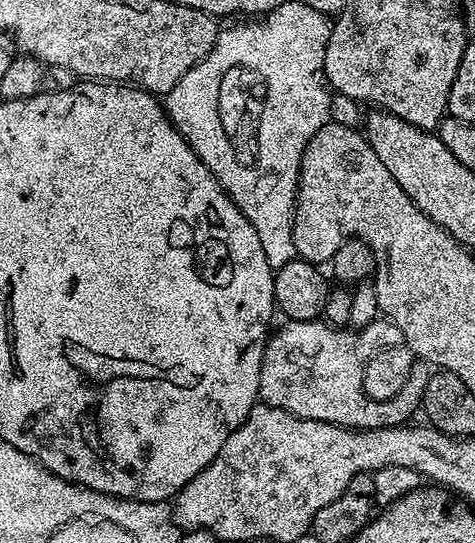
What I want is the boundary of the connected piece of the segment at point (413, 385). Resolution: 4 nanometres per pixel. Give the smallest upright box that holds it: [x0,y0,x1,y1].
[259,320,429,430]

